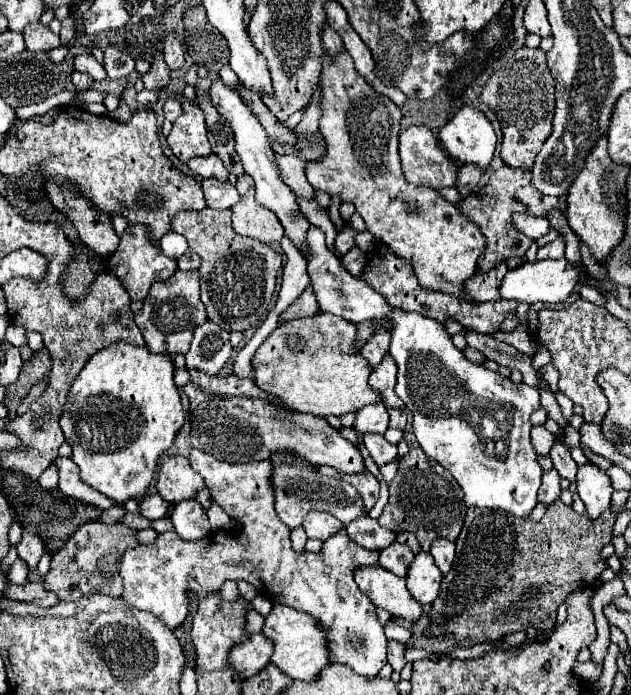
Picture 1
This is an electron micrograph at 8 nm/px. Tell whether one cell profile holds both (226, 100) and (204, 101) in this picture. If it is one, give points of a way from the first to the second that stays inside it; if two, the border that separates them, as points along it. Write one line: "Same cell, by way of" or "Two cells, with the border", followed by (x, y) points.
Two cells, with the border (208, 94), (211, 96), (212, 104), (217, 108), (219, 115), (224, 117), (228, 124), (231, 124), (236, 141), (235, 149), (239, 154), (244, 172)

